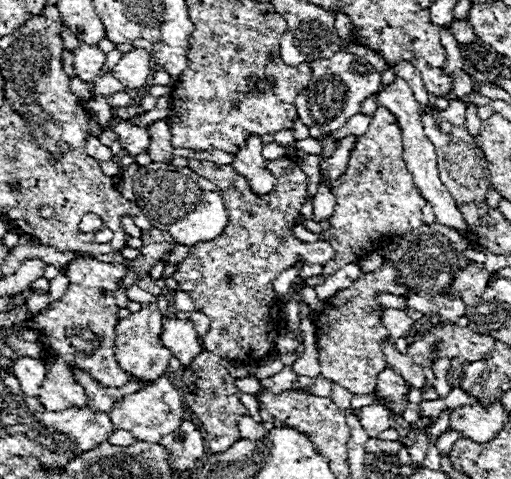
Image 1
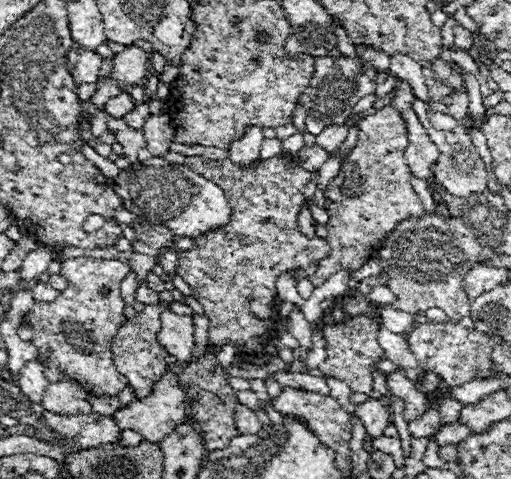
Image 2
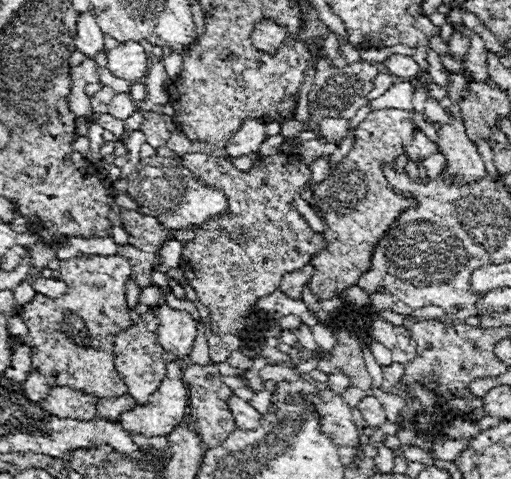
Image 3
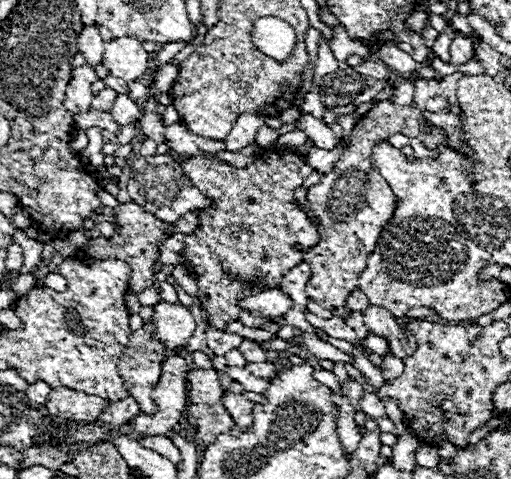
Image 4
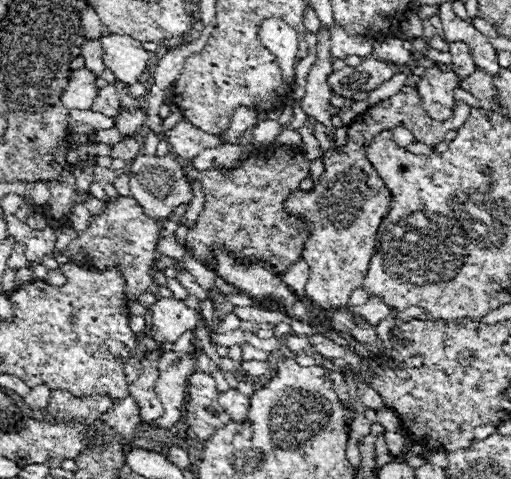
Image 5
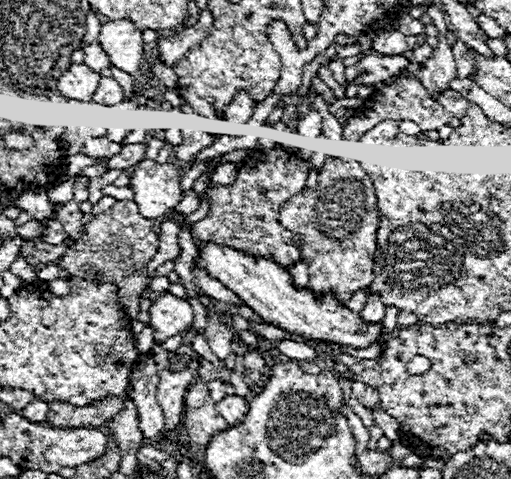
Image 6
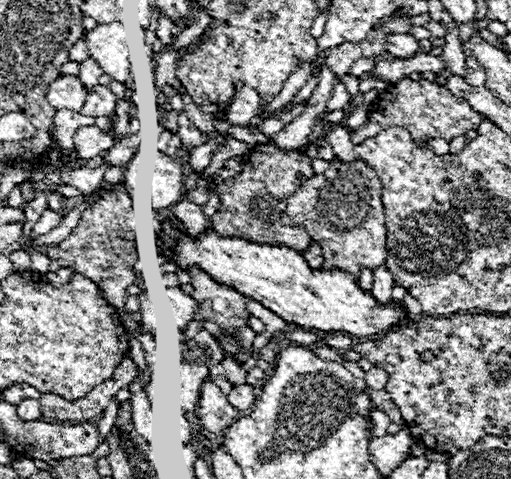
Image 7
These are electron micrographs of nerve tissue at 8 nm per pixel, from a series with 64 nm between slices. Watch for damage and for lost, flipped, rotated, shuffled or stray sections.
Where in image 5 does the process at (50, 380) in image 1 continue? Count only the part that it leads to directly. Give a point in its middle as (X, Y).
(63, 406)

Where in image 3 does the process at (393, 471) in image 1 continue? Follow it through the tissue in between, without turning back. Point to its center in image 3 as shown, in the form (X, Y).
(385, 462)

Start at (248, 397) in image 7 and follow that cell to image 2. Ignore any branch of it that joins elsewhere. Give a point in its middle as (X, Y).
(247, 422)

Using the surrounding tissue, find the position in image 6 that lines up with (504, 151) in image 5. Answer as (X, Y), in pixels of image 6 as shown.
(505, 139)

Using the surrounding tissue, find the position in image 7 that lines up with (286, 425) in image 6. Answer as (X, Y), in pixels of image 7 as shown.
(296, 414)

